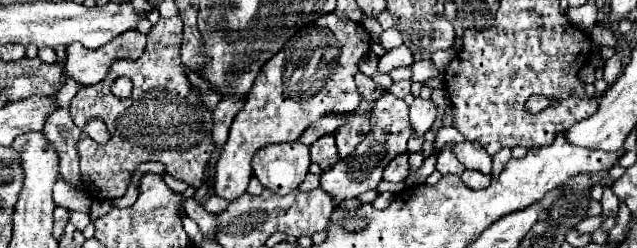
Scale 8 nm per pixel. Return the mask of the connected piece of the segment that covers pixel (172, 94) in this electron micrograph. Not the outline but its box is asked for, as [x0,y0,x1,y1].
[71,18,213,200]

